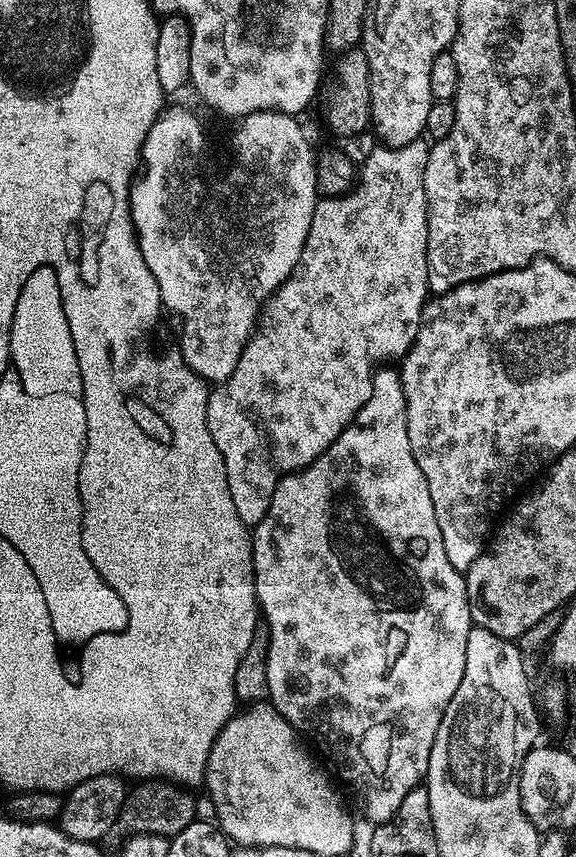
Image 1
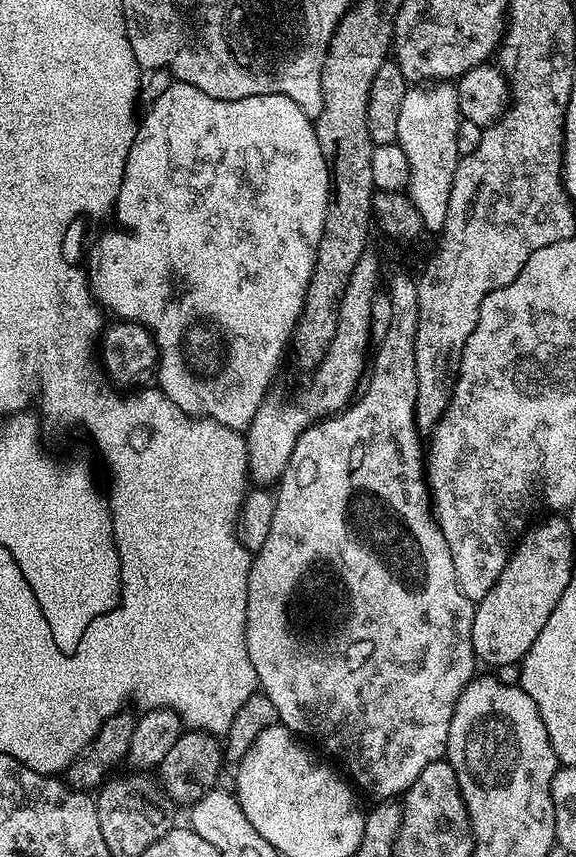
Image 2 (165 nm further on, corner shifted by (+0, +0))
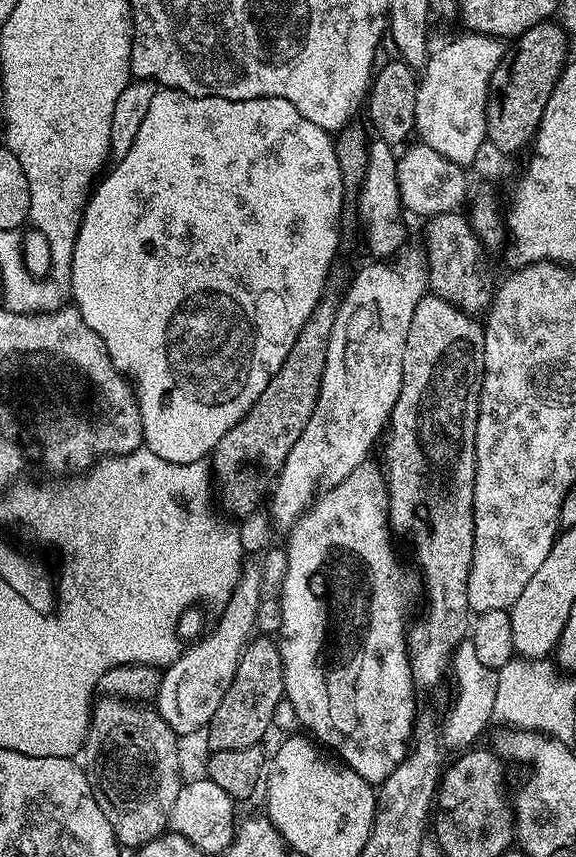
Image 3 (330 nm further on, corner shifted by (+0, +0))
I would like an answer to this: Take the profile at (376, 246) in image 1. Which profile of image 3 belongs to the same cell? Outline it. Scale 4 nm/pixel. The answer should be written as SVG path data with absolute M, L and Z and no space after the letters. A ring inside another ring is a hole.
M464 34L457 40L449 42L445 48L440 48L429 55L423 65L422 75L418 80L416 89L416 105L414 114L416 115L415 135L419 143L425 144L431 150L445 156L450 163L459 166L471 165L479 154L479 148L486 144L488 134L488 93L490 91L491 76L500 61L506 55L506 48L503 48L501 41L495 36L485 36L483 34Z

